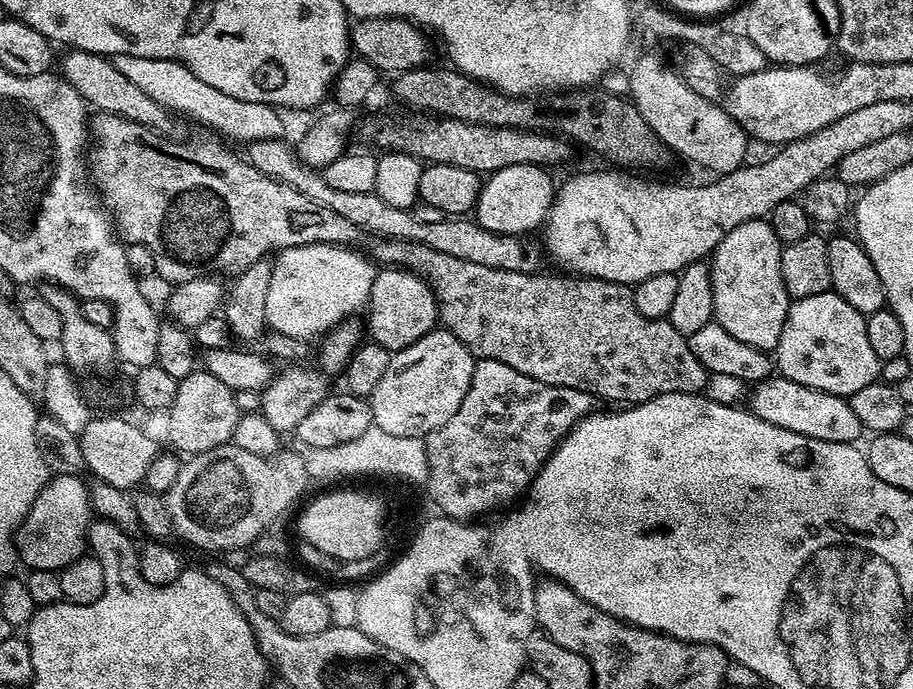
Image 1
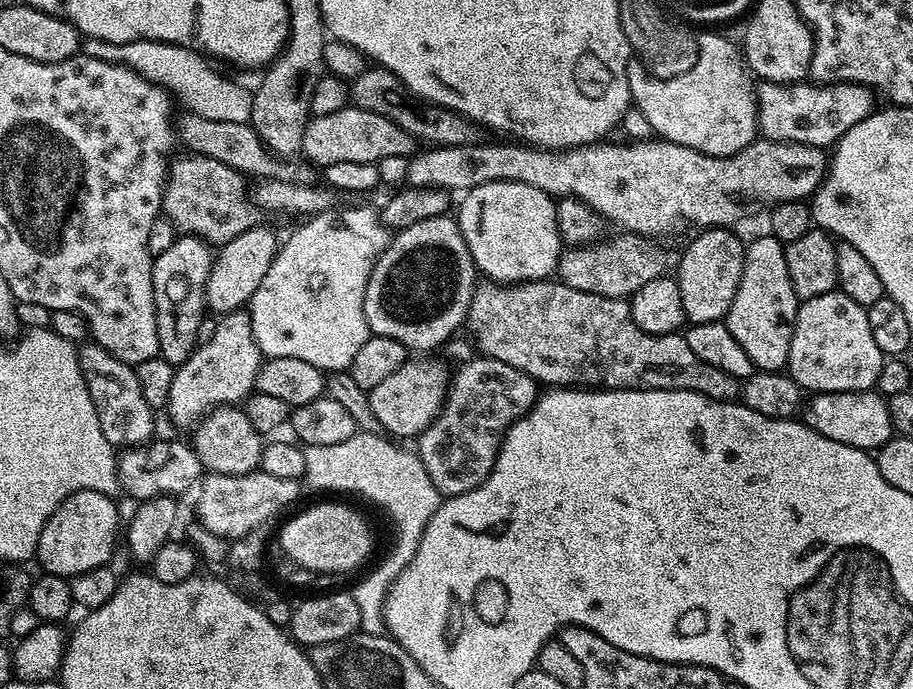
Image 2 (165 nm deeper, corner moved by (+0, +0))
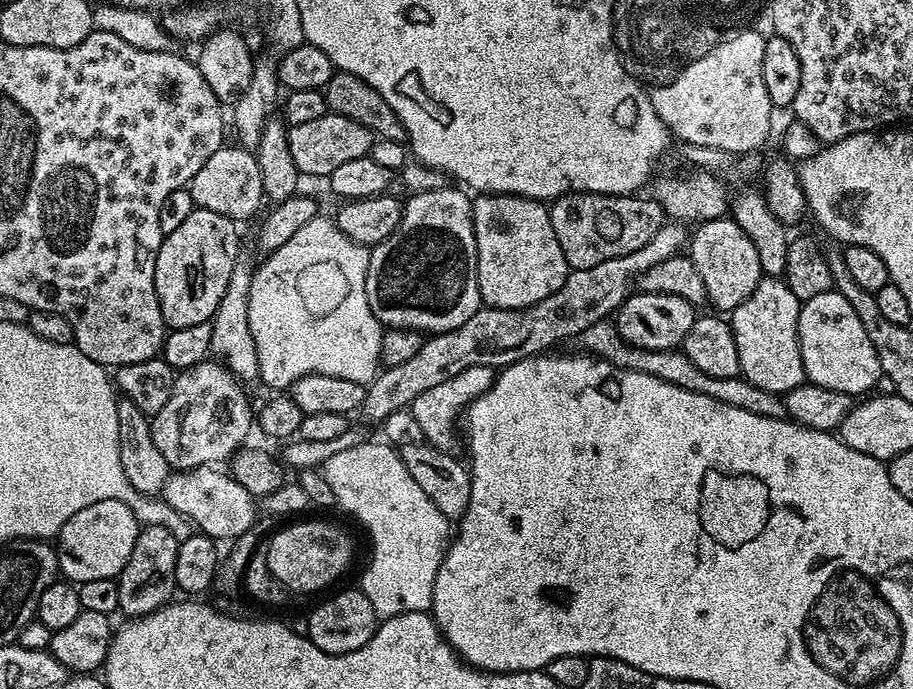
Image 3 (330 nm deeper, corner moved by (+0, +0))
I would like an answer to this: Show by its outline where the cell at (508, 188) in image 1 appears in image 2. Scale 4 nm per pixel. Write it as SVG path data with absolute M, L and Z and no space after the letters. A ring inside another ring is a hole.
M486 182L471 188L460 204L460 233L481 277L498 284L525 284L527 280L546 280L557 271L562 255L559 222L556 221L557 201L538 186L526 182Z

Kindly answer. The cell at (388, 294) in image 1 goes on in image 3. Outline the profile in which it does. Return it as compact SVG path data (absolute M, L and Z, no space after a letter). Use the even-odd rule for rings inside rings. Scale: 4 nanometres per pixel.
M445 186L414 192L402 204L396 232L368 254L366 298L384 328L413 328L425 334L454 330L481 308L476 277L476 235L472 225L473 197L463 187Z

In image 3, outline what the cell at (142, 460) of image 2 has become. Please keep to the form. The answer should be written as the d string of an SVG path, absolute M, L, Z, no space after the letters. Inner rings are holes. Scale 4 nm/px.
M215 467L176 470L165 482L162 499L190 520L203 535L217 542L231 542L236 536L245 534L257 523L257 501L224 470Z

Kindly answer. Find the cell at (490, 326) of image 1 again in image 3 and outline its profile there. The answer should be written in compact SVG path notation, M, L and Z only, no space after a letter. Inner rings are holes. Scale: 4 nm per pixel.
M611 319L594 322L578 338L585 353L593 357L609 360L618 368L629 368L635 372L645 372L654 378L662 378L662 382L670 382L674 386L682 386L682 390L690 390L698 394L706 394L718 402L726 402L726 406L734 406L737 410L746 410L750 414L758 414L762 418L783 420L788 416L785 401L775 392L762 390L762 386L754 386L754 382L738 375L734 378L714 378L703 370L698 370L690 358L686 358L683 350L671 348L670 350L642 350L630 346L618 334L615 323Z

